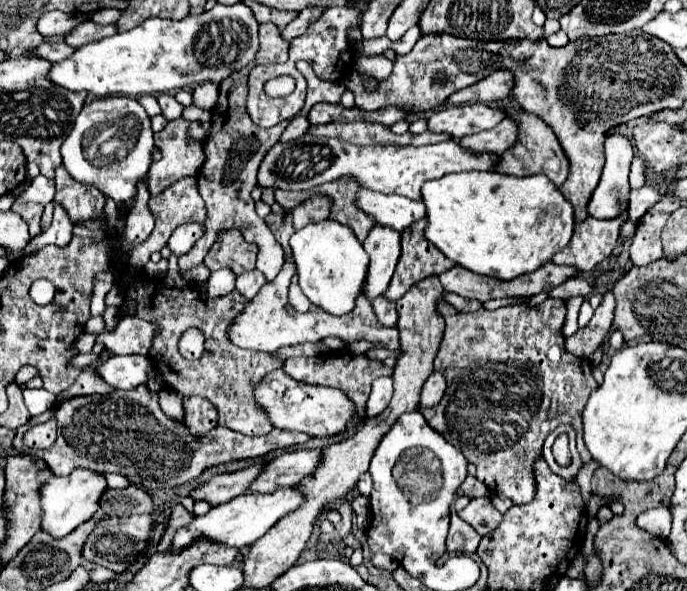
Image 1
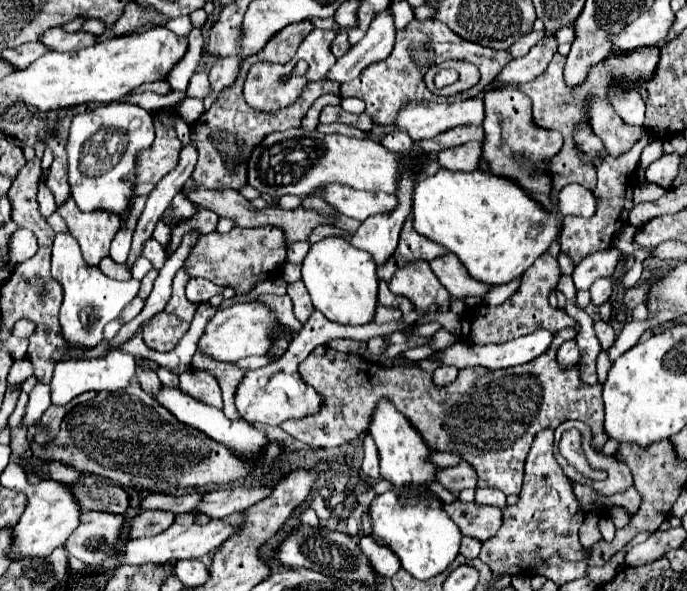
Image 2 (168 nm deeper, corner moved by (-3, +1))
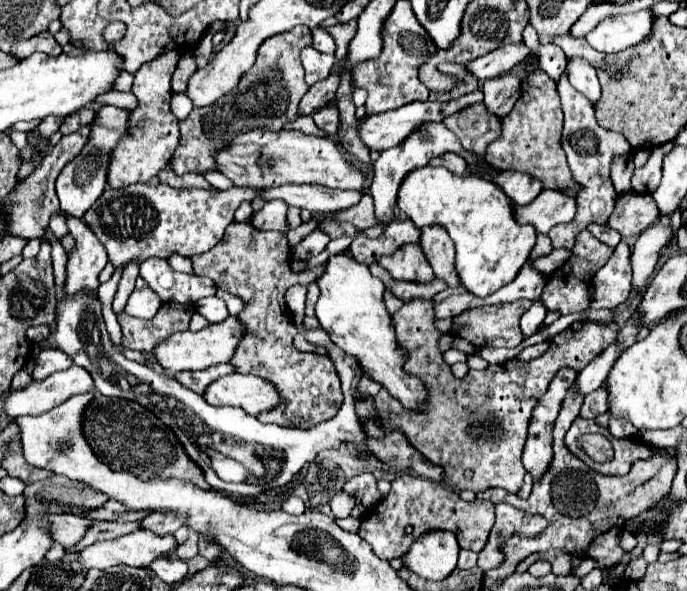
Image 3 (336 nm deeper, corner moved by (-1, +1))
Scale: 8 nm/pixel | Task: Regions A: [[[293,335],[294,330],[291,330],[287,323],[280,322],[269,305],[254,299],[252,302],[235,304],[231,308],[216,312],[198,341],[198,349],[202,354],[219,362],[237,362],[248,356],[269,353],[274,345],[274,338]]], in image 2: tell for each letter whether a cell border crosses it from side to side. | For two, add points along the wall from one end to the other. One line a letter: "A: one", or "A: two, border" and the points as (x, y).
A: one

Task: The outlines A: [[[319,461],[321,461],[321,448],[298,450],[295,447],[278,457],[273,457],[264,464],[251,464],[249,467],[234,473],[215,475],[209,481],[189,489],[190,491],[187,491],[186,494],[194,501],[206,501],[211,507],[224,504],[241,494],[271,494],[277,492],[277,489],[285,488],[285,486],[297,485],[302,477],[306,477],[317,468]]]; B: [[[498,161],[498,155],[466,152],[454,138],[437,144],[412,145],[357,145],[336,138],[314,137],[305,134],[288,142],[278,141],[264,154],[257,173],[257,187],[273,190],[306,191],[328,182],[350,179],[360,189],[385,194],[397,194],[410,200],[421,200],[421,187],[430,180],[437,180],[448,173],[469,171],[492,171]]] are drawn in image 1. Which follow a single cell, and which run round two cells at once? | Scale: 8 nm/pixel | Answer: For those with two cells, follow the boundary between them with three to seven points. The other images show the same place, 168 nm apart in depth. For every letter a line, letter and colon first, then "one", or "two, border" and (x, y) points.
A: two, border (264, 464), (245, 489), (246, 493)
B: one

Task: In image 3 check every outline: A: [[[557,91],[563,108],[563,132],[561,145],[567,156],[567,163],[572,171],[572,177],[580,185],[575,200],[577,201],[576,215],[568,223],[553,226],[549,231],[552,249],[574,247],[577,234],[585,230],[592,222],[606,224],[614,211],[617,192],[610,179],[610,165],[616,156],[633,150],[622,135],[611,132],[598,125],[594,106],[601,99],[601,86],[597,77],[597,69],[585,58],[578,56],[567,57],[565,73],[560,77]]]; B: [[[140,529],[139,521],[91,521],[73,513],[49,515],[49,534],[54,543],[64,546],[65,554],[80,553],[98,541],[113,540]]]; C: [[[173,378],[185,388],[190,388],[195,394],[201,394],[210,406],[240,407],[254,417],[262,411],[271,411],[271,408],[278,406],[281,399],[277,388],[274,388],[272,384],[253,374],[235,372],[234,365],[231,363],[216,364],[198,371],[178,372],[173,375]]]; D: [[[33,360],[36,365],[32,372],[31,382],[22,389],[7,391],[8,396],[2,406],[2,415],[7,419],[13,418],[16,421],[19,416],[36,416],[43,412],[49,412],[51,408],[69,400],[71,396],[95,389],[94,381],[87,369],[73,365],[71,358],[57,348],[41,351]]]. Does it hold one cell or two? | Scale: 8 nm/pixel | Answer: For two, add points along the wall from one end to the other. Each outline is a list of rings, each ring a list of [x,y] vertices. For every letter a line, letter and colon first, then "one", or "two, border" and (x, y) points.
A: two, border (565, 73), (569, 83), (594, 105)
B: two, border (91, 521), (81, 538), (72, 546), (65, 548)
C: two, border (234, 372), (214, 379), (202, 394)
D: two, border (72, 365), (64, 369), (55, 370), (42, 379), (32, 379)

